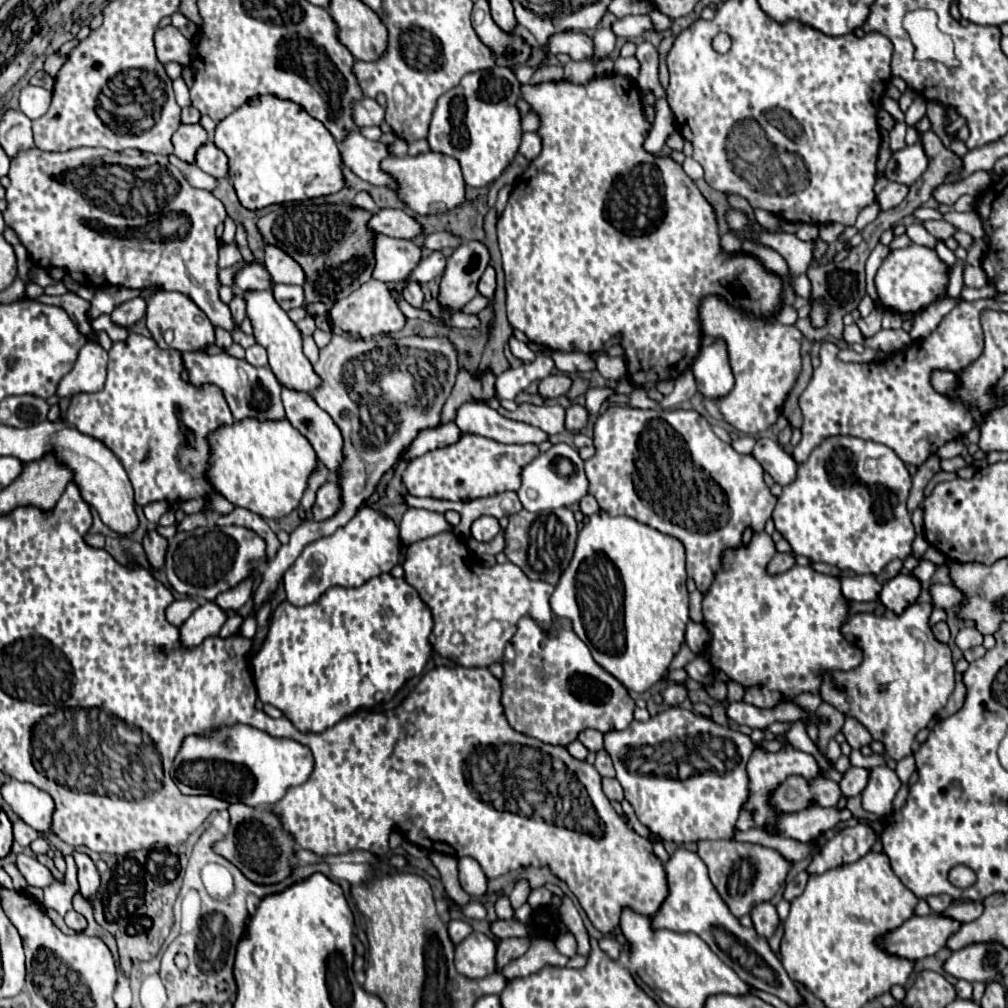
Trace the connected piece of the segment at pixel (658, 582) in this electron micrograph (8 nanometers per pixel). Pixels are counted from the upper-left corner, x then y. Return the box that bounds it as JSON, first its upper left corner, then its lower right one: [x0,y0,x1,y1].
[551,511,689,693]

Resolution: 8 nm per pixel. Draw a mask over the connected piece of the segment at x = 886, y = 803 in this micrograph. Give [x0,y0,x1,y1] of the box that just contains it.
[863,767,901,817]

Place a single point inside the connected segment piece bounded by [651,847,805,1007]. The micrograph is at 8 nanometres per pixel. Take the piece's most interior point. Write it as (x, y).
(693, 905)

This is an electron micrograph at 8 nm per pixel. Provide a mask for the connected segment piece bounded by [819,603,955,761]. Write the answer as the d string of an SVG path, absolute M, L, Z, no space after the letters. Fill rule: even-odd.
M915 603L909 605L903 615L883 615L875 617L871 613L857 613L851 615L843 627L841 633L855 641L855 645L863 651L863 661L859 667L851 671L827 671L821 677L819 695L825 703L833 705L837 711L841 711L845 717L855 717L867 731L871 733L873 741L883 743L885 755L901 761L913 753L915 735L927 727L927 723L933 719L935 713L939 713L949 695L955 689L955 667L951 659L951 651L947 645L939 643L931 635L929 627L929 615L931 615L929 603Z

